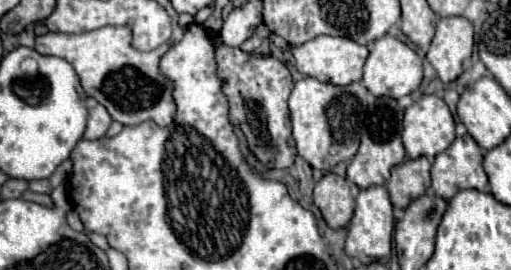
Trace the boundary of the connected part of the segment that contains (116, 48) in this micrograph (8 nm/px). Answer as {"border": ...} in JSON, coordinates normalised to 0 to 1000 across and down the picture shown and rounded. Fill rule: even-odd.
{"border":[[[204,96],[168,126],[110,126],[94,119],[70,141],[70,185],[86,207],[114,207],[137,230],[157,289],[168,356],[184,356],[235,459],[274,459],[301,444],[309,467],[329,467],[341,444],[337,304],[313,274],[309,230],[337,163],[321,163],[301,193],[274,193],[254,170],[250,111],[235,96]]]}

